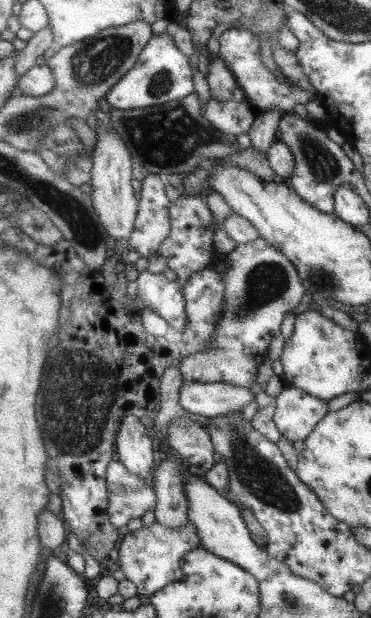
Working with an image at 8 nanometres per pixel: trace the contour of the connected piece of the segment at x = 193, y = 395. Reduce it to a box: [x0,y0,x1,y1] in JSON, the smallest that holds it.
[178,383,254,418]

